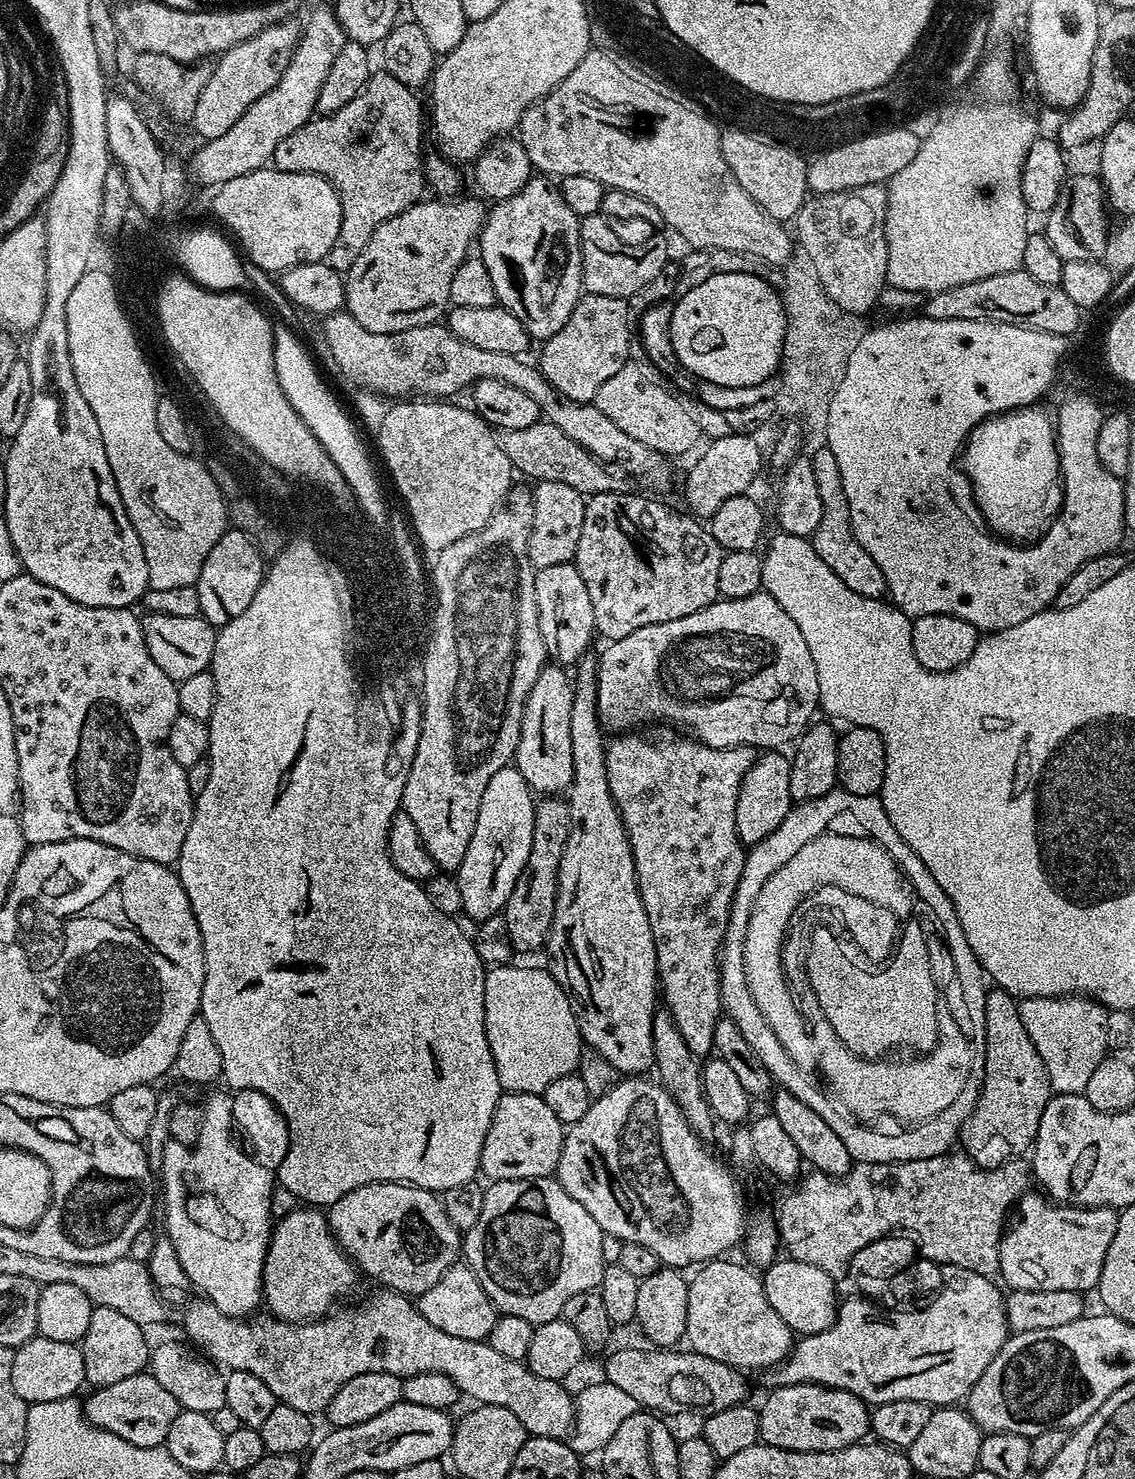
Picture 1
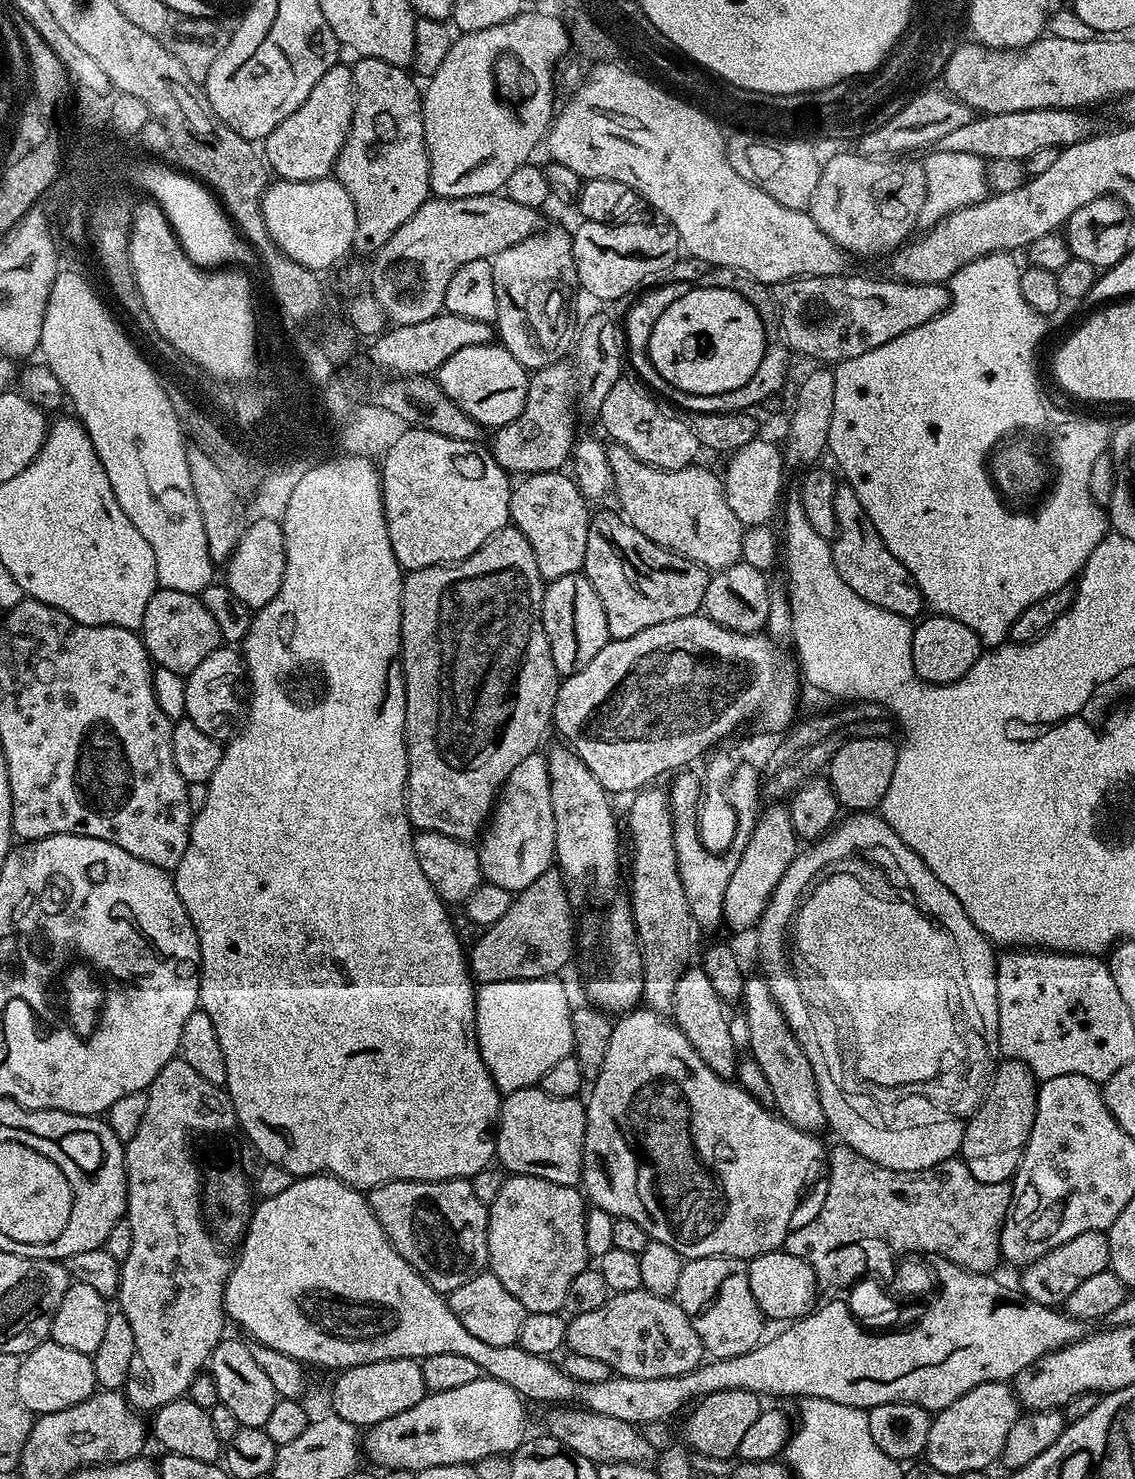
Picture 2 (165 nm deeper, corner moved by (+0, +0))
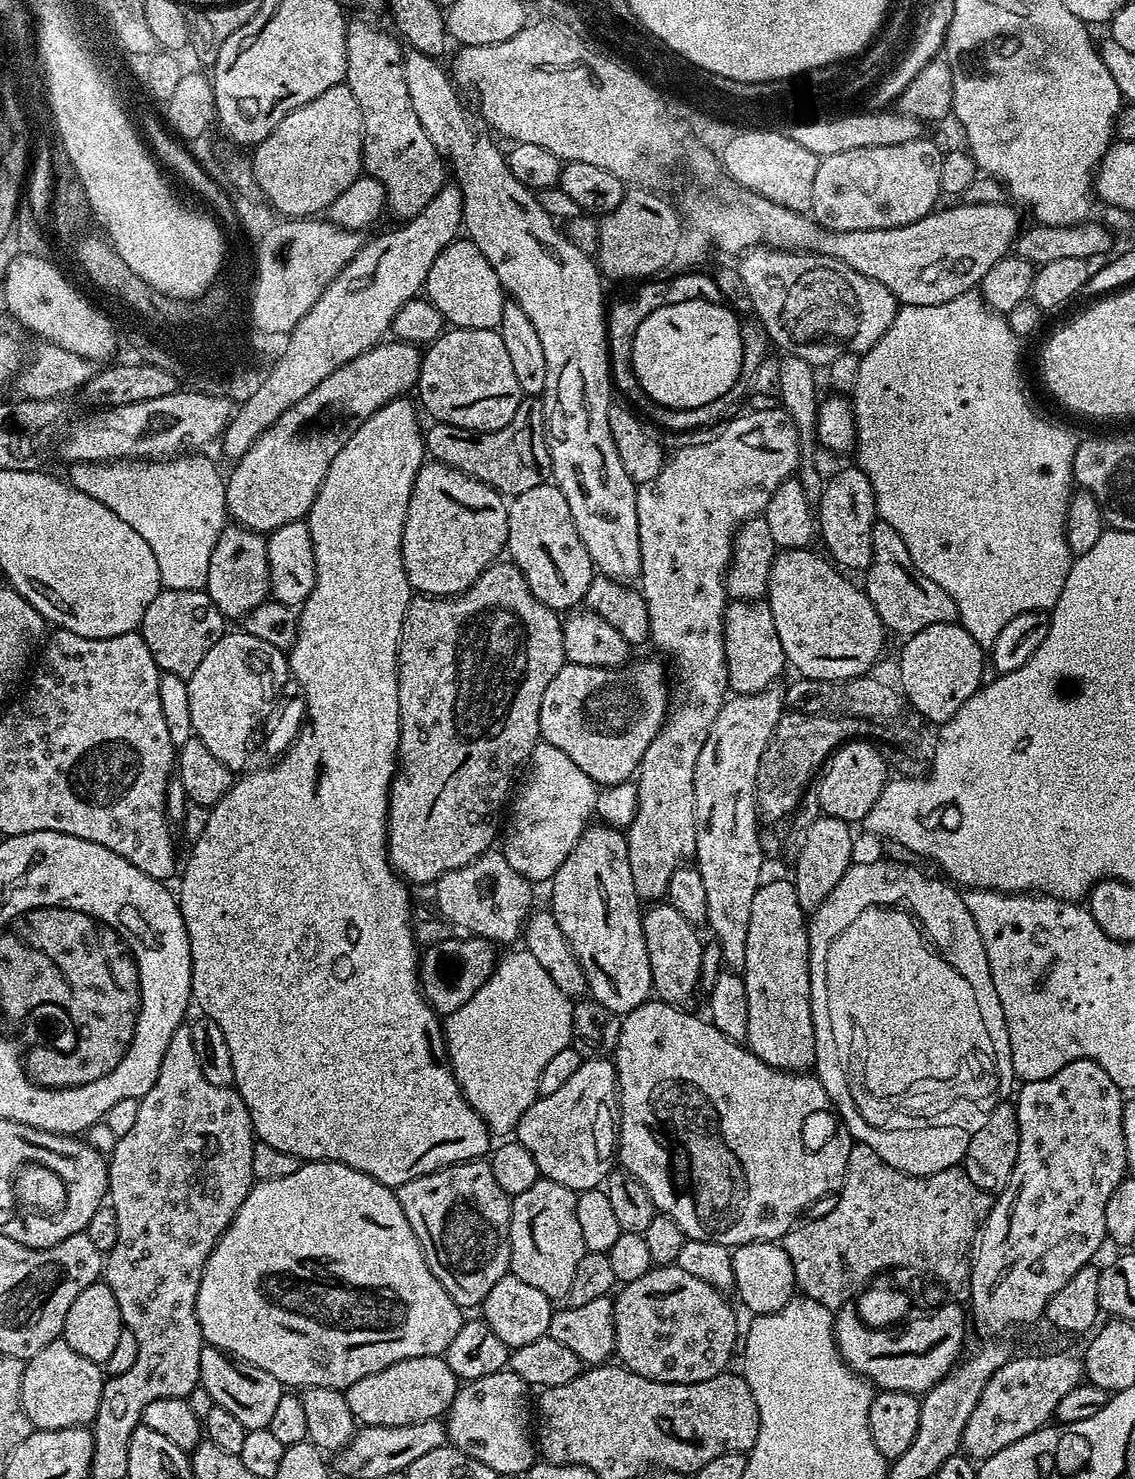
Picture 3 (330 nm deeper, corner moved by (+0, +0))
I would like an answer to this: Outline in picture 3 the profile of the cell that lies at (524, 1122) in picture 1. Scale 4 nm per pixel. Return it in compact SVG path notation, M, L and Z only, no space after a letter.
M581 1059L576 1073L554 1094L537 1096L535 1102L522 1114L516 1124L515 1143L530 1150L534 1162L538 1162L541 1177L566 1186L577 1194L601 1187L613 1171L618 1156L618 1093L616 1090L616 1065L611 1059Z

